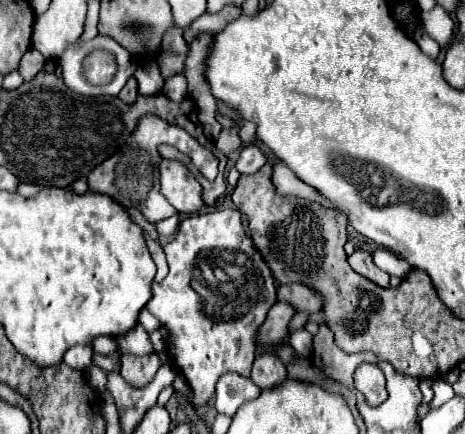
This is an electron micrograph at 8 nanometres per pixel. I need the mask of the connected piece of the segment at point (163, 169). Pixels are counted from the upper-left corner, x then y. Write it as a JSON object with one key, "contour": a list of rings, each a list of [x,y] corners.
{"contour":[[[161,158],[159,174],[161,194],[177,208],[179,214],[191,214],[203,206],[201,184],[179,160]]]}

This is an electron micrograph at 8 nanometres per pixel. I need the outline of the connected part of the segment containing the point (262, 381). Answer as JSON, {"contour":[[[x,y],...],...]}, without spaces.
{"contour":[[[263,352],[255,358],[251,380],[259,388],[263,388],[263,390],[273,388],[273,386],[281,384],[285,378],[287,378],[287,368],[275,352]]]}

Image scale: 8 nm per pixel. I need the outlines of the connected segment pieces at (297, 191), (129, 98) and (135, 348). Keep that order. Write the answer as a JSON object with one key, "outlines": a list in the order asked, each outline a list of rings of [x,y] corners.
{"outlines":[[[[275,160],[273,170],[275,170],[275,172],[273,172],[273,182],[275,182],[275,186],[277,186],[277,192],[281,192],[281,194],[291,194],[291,196],[295,194],[295,196],[299,196],[299,198],[319,202],[321,206],[339,212],[337,206],[333,206],[333,202],[325,202],[325,198],[321,198],[321,194],[317,194],[317,192],[313,190],[313,186],[305,184],[303,180],[299,180],[281,160]]],[[[131,76],[131,78],[127,80],[127,84],[123,86],[123,90],[119,92],[119,98],[121,98],[123,102],[127,102],[127,104],[133,104],[133,102],[137,100],[137,96],[139,96],[139,92],[137,92],[137,80]]],[[[137,324],[133,330],[129,330],[123,336],[117,336],[117,350],[119,354],[133,354],[133,356],[145,356],[153,352],[153,346],[149,342],[149,334],[141,324]]]]}

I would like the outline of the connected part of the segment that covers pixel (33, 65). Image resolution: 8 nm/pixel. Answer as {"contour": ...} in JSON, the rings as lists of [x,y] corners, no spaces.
{"contour":[[[29,48],[21,60],[19,74],[23,76],[25,82],[31,82],[37,76],[37,72],[43,68],[43,64],[45,64],[45,58],[35,48]]]}

